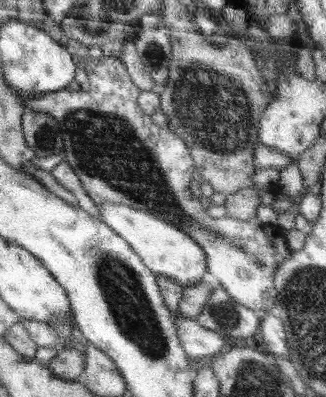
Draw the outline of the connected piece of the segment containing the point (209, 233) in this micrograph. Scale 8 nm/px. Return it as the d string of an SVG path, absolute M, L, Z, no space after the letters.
M91 57L91 61L98 62L98 65L89 70L89 92L68 91L66 87L57 92L19 101L26 109L48 113L61 124L66 162L96 206L104 202L129 205L133 209L156 214L158 218L184 230L206 253L208 271L215 277L216 284L221 285L237 303L254 309L258 314L265 310L271 311L278 295L275 288L276 269L291 253L286 242L288 230L279 225L264 224L256 217L249 221L227 215L219 219L209 217L200 199L191 195L191 191L187 189L196 163L191 161L191 153L184 139L167 126L155 125L149 115L143 115L137 101L141 93L140 87L133 83L120 58Z

